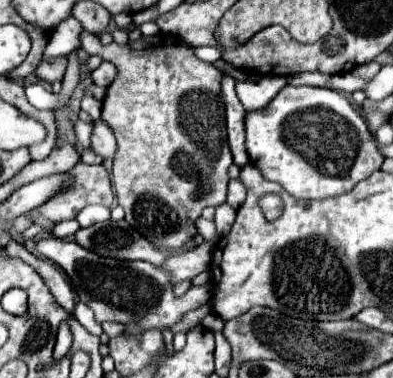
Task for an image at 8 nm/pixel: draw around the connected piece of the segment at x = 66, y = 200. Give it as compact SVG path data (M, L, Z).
M76 163L76 167L70 169L72 179L76 179L76 187L72 191L62 191L60 195L54 195L44 203L44 207L38 207L38 213L52 223L62 219L74 219L80 209L86 205L104 205L110 207L112 203L112 185L108 179L108 173L104 167L98 165L86 165Z

